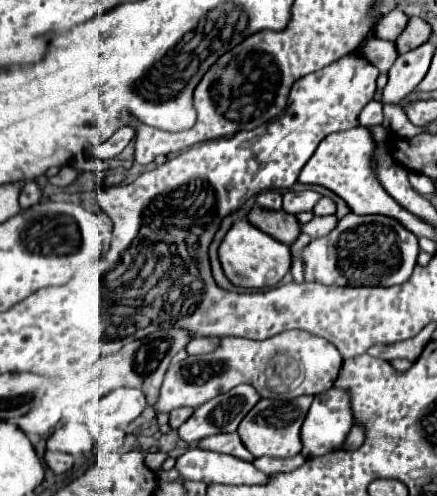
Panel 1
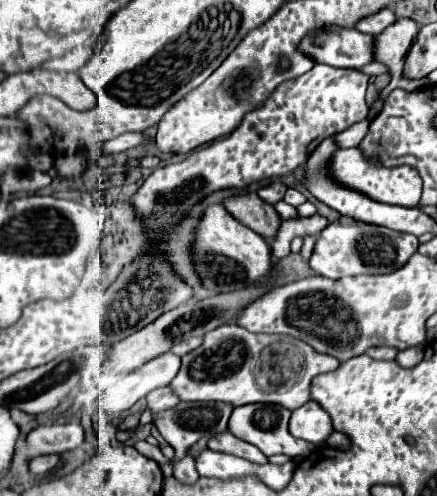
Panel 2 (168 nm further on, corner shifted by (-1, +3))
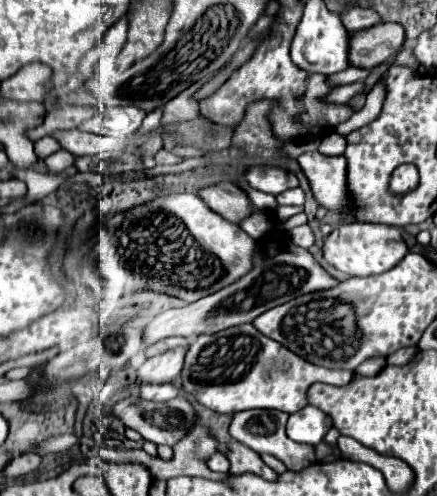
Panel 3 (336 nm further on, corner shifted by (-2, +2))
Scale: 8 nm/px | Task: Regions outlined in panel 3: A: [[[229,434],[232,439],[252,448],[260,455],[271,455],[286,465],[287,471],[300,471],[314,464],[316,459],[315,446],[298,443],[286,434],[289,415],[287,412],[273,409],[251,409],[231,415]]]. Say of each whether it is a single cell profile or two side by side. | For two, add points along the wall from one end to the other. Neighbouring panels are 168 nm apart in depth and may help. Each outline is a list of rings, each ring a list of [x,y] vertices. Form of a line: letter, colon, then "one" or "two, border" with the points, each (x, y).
A: one

